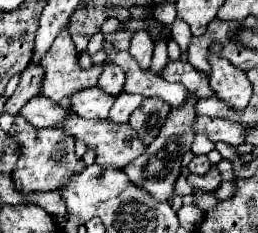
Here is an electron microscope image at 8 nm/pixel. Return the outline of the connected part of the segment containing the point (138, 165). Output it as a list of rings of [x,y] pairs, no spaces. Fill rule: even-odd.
[[[193,95],[189,97],[187,105],[181,107],[181,109],[171,109],[161,133],[153,139],[153,143],[145,149],[145,153],[141,153],[135,161],[131,161],[129,165],[123,167],[123,171],[127,173],[129,181],[133,181],[133,185],[145,189],[155,201],[167,201],[173,193],[173,185],[175,185],[175,179],[179,177],[181,173],[181,153],[189,151],[191,147],[191,141],[193,141],[193,133],[191,133],[191,121],[197,117],[195,111],[193,111]],[[145,173],[151,173],[151,175],[159,175],[159,179],[147,179]]]

